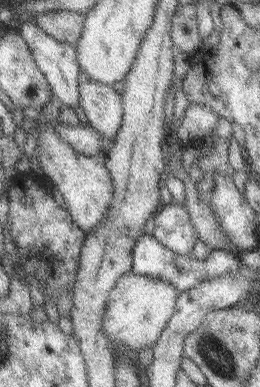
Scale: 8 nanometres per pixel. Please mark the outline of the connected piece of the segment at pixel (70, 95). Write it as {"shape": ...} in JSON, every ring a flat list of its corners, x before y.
{"shape":[[32,19,28,21,22,21,20,28,18,29,19,35,24,39,32,59,38,70,44,75,48,86,50,87,52,95,74,112,80,105,80,93,78,93,78,75,80,74,80,65,78,65,78,53,76,47,69,44,60,44,55,38,46,35,46,33,38,26]]}

